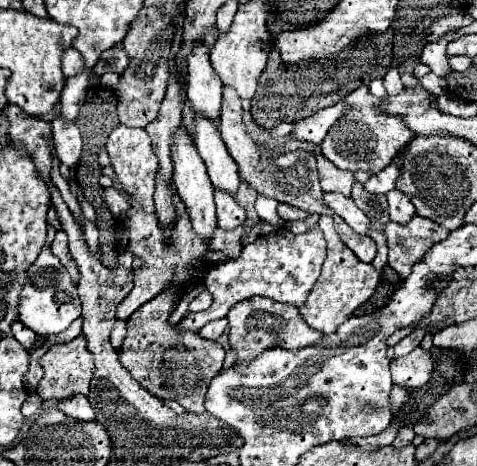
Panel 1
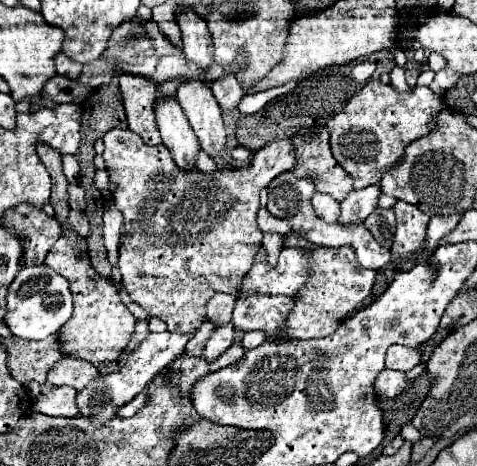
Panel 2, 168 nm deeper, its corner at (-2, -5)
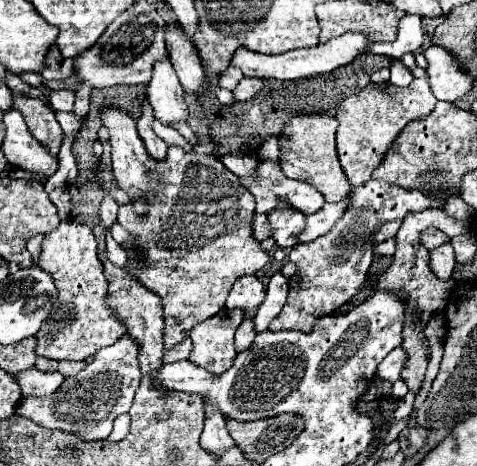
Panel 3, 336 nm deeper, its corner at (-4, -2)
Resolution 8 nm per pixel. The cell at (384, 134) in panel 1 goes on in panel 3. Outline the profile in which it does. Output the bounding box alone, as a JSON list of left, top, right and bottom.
[338,78,436,186]

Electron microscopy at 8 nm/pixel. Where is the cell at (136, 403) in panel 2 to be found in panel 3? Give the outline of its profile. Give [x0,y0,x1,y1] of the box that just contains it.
[110,414,131,440]

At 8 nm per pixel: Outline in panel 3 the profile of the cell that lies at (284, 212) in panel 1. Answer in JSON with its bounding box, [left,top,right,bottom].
[254,214,270,240]

